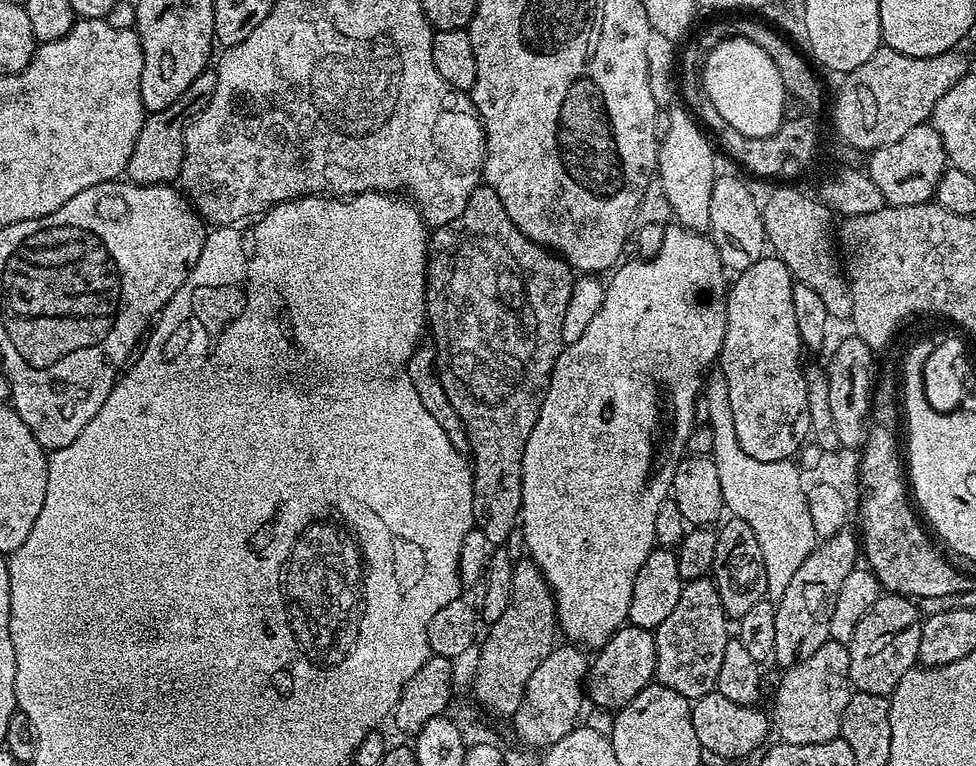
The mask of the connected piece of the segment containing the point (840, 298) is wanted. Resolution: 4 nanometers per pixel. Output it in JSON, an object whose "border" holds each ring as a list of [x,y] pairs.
{"border":[[[796,188],[774,189],[762,200],[760,217],[764,223],[764,239],[767,247],[790,270],[793,281],[810,286],[810,290],[822,298],[833,321],[848,322],[852,318],[852,295],[834,247],[834,216],[823,200],[812,196]]]}

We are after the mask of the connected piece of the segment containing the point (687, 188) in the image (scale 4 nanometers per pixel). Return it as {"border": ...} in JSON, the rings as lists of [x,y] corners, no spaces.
{"border":[[[675,103],[667,105],[666,109],[670,116],[670,130],[658,144],[656,158],[658,183],[665,191],[669,210],[675,223],[679,227],[690,228],[694,232],[704,234],[708,232],[710,226],[712,185],[718,179],[716,156],[712,153],[714,144],[706,135],[705,129],[696,123],[696,117],[684,107],[683,103]]]}

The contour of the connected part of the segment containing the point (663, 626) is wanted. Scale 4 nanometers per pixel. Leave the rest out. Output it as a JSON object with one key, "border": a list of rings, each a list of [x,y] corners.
{"border":[[[710,578],[687,581],[678,594],[674,610],[654,630],[656,638],[656,667],[689,668],[700,672],[703,668],[715,669],[724,645],[730,639],[728,633],[729,617],[724,614],[722,598],[718,598],[716,584]]]}

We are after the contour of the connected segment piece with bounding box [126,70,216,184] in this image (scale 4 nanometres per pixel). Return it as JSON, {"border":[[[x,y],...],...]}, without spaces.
{"border":[[[205,70],[198,74],[198,78],[194,78],[194,82],[190,82],[190,86],[186,86],[186,94],[182,94],[178,102],[166,106],[166,110],[145,115],[138,142],[134,142],[134,154],[130,154],[127,179],[134,184],[167,184],[179,177],[184,161],[184,132],[194,117],[210,102],[215,85],[215,71]]]}

